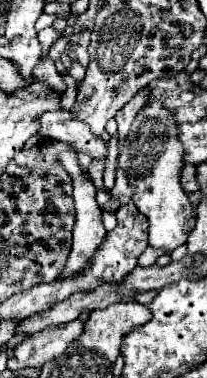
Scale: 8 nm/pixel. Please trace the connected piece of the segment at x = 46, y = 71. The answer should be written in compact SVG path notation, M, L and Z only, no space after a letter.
M49 56L39 58L39 62L33 66L33 72L35 72L35 80L37 82L45 80L45 84L51 84L51 88L61 90L61 92L65 90L65 80L57 72L57 66L55 66L55 62Z

